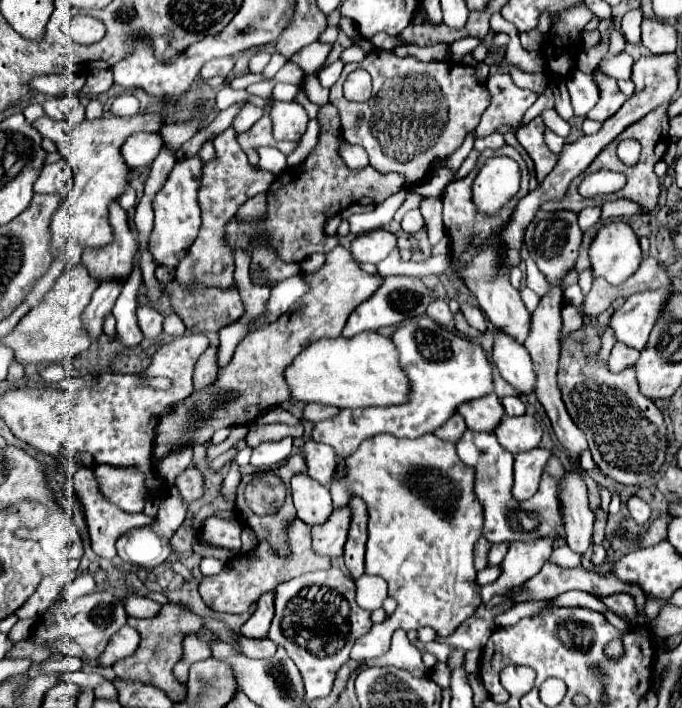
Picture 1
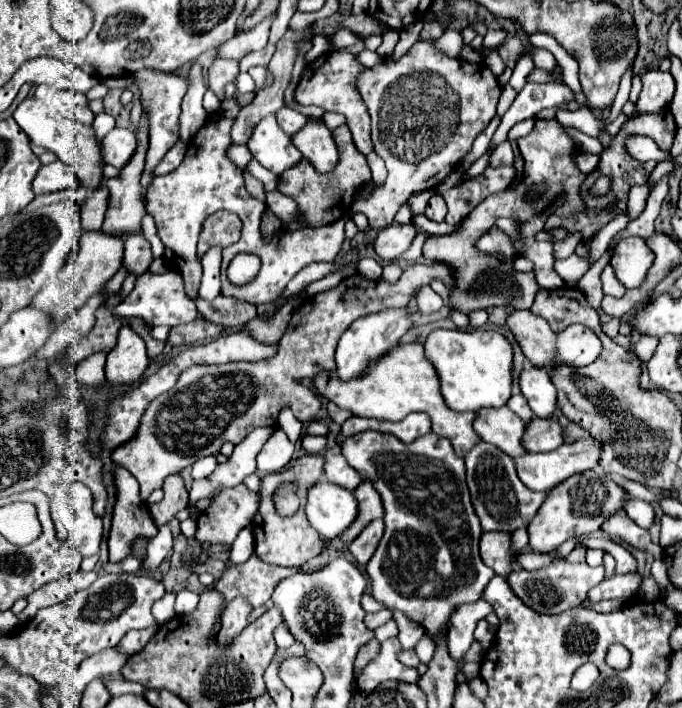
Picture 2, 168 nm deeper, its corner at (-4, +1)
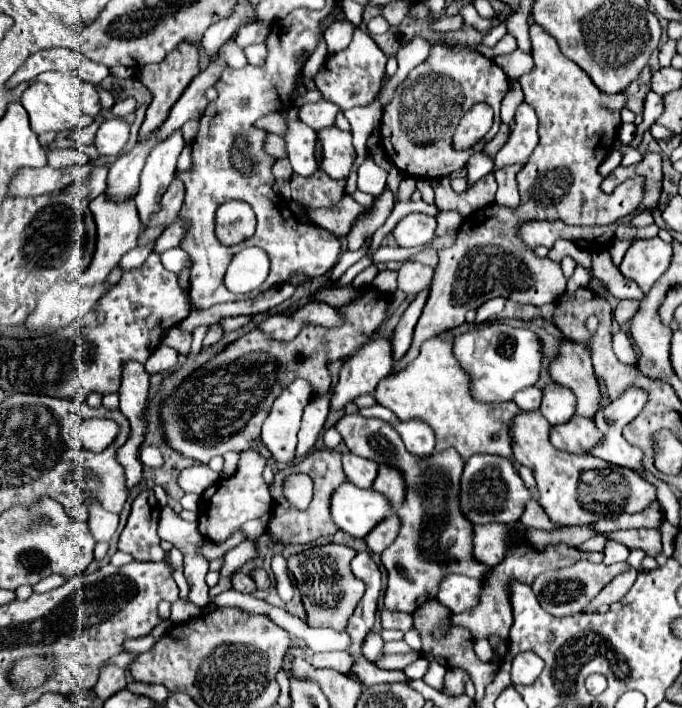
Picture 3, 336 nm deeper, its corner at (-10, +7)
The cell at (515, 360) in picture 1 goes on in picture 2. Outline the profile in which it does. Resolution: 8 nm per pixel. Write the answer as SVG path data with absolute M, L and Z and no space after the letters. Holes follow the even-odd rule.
M528 367L520 375L520 389L522 395L528 399L530 409L536 417L548 419L556 409L556 387L550 381L550 375L544 369Z

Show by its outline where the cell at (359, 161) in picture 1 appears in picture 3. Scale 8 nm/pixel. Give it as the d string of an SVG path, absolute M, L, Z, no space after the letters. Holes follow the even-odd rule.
M356 29L354 39L346 49L326 57L324 65L320 67L318 75L314 77L314 83L320 89L320 93L324 95L324 99L338 105L342 111L346 111L352 107L370 105L374 101L374 95L378 93L380 77L384 75L384 71L386 71L386 55L378 49L378 45L370 39L370 35L366 31Z

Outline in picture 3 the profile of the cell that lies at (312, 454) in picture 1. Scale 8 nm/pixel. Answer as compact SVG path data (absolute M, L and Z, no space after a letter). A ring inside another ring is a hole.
M354 453L342 455L342 467L344 467L346 479L362 489L370 489L376 479L376 473L378 473L378 465L374 461L362 459Z

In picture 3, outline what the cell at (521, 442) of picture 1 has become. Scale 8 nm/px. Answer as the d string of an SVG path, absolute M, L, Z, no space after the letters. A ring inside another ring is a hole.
M574 415L568 423L552 427L550 431L550 441L556 449L576 455L594 447L594 443L598 443L600 437L602 433L594 427L594 421L578 415Z

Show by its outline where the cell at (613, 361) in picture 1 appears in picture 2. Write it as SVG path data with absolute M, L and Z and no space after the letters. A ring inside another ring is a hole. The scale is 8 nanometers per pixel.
M640 337L640 341L634 345L634 353L642 359L642 361L648 361L654 353L658 345L658 339L656 337Z

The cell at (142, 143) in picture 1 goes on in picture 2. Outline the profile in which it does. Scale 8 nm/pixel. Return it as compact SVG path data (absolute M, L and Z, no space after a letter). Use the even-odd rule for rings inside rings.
M114 127L102 139L102 151L100 153L108 165L122 169L128 163L128 159L132 157L132 153L136 151L136 147L138 147L138 139L136 139L134 131Z

